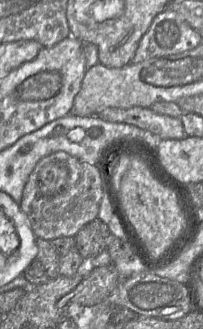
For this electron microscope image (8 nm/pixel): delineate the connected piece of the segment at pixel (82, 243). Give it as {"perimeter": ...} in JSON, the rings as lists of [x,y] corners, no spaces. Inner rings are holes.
{"perimeter":[[[97,217],[76,234],[75,249],[84,260],[91,260],[106,250],[110,235],[108,225]]]}

